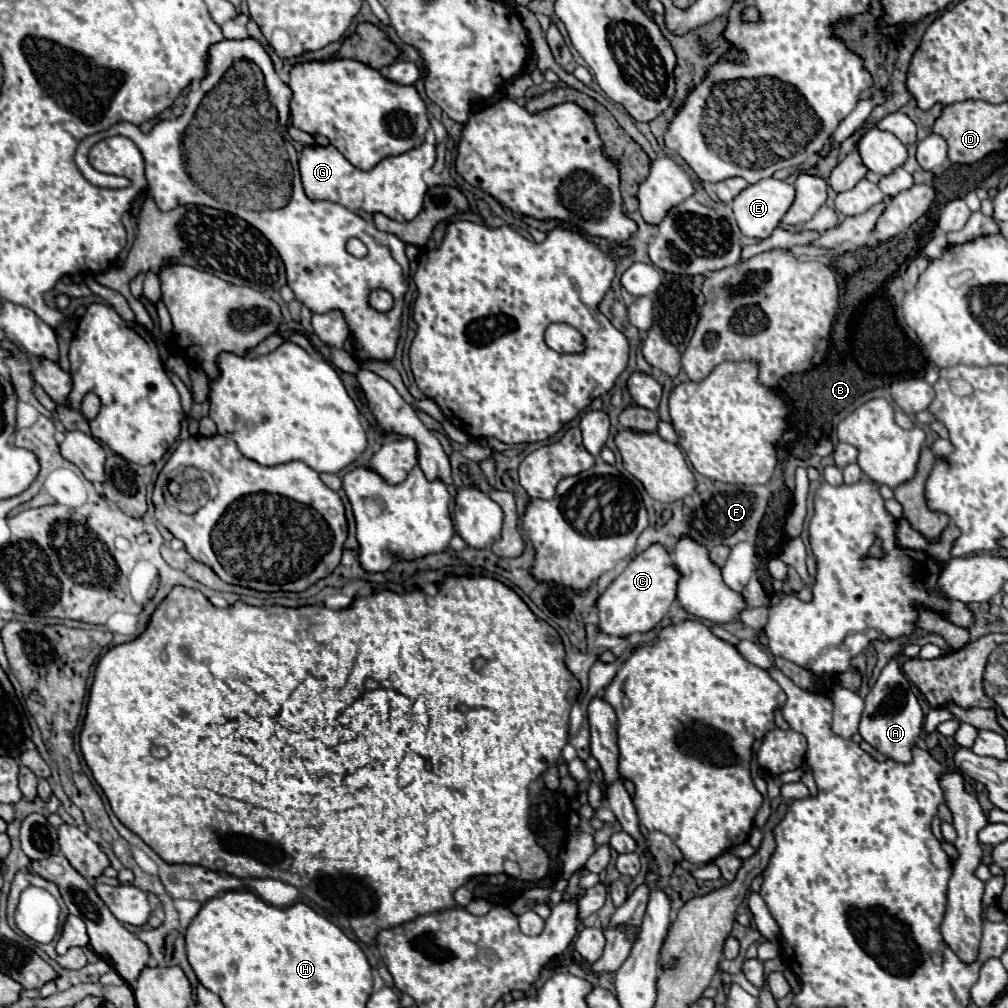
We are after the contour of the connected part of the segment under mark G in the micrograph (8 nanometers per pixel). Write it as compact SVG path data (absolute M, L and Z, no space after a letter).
M424 142L418 148L404 152L400 156L384 158L376 168L364 172L354 168L334 146L304 146L298 156L300 176L304 184L304 192L310 200L330 200L338 202L352 212L364 210L370 214L384 214L392 220L406 222L412 220L424 200L426 182L422 180L422 174L432 168L436 160L436 150L432 144Z

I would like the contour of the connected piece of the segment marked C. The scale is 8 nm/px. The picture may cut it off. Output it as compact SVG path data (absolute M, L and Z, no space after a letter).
M654 544L638 554L622 574L598 596L598 630L608 636L630 636L636 632L650 632L668 614L670 604L676 598L678 570L672 566L670 554Z

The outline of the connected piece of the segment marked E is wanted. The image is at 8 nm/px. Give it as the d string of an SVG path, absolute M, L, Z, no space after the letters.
M764 178L758 184L748 186L746 190L742 190L734 200L732 200L732 210L736 216L736 222L742 230L744 236L748 238L758 238L764 240L772 234L772 230L780 224L782 216L788 212L788 208L792 206L794 200L794 186L790 186L788 182L776 180L776 178Z

